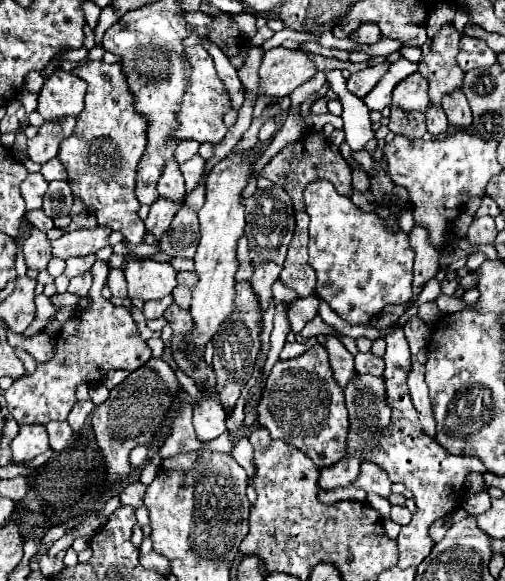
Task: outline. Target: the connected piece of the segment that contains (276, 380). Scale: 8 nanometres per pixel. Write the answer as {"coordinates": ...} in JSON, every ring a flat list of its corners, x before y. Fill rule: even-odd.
{"coordinates":[[316,343,312,349,306,353,288,359,288,361,278,361,266,379,266,387,262,391,260,403,258,403,258,423,260,427,268,429,272,439,282,439,288,445,298,447,304,451,316,467,328,467,338,463,346,455,346,431,348,431,348,411,344,407,344,393,338,381,332,375,332,367,328,363,328,351,324,345]]}

